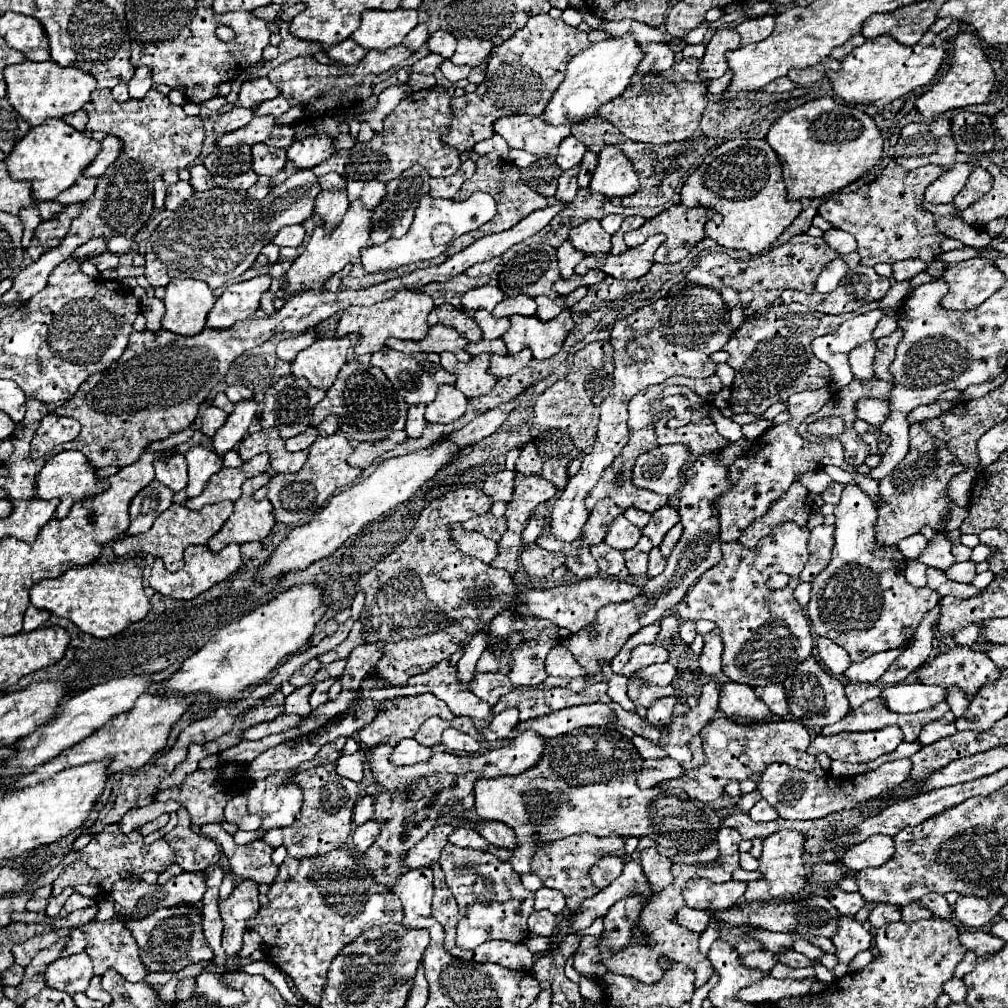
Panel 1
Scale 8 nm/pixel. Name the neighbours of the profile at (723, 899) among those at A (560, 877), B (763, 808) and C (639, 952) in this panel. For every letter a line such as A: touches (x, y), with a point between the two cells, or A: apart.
A: apart
B: apart
C: touches (702, 878)

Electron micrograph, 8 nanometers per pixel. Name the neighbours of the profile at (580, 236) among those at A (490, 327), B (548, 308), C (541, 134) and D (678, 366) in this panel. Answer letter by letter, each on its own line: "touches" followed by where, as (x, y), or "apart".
A: apart
B: apart
C: apart
D: apart

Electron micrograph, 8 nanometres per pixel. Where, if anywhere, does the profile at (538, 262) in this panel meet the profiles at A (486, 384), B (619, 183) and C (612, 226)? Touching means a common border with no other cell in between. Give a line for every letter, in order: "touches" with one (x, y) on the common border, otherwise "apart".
A: apart
B: apart
C: apart

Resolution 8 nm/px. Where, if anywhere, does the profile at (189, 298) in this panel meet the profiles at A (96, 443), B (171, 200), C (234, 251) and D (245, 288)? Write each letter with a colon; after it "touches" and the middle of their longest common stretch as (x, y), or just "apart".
A: touches (182, 334)
B: apart
C: touches (191, 278)
D: touches (209, 312)

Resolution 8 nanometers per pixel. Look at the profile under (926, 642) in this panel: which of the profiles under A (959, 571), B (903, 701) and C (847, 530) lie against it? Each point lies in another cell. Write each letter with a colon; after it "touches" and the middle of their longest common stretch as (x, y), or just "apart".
A: apart
B: touches (892, 684)
C: touches (920, 623)

